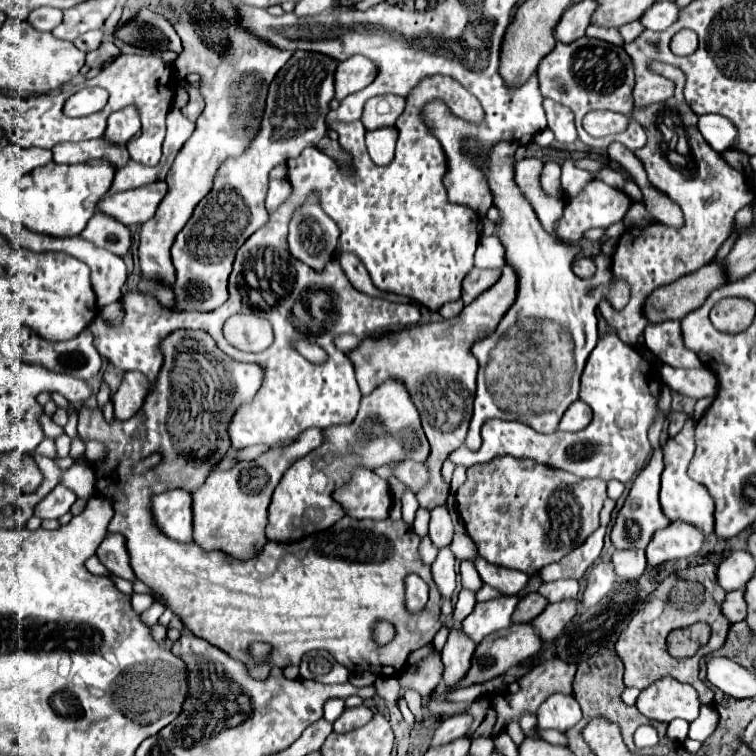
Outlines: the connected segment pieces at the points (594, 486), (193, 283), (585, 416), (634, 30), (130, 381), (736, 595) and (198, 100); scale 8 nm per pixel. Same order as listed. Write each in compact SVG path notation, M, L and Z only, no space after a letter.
M500 457L486 465L468 467L468 479L456 493L458 513L466 525L468 535L478 545L480 557L488 563L518 569L526 575L534 575L538 569L560 561L574 547L580 547L590 533L600 527L598 513L606 499L606 481L582 481L570 473L558 469L546 469L536 461Z
M294 51L288 63L276 73L268 89L258 135L240 157L230 157L220 165L212 191L196 205L192 217L176 235L172 245L172 265L176 269L172 289L176 297L176 305L172 307L174 313L206 313L226 301L226 283L238 247L268 223L264 199L270 169L280 165L280 161L298 157L304 147L318 145L324 137L324 117L328 113L328 103L332 101L336 67L338 61L328 55Z
M574 401L560 421L560 431L580 431L592 421L592 409L584 401Z
M634 21L634 23L626 23L626 25L622 25L618 31L620 31L624 43L630 43L630 41L634 41L634 39L644 31L644 27L642 27L640 21Z
M126 373L124 381L114 395L114 415L116 419L130 419L146 399L146 377L142 373Z
M744 589L738 591L730 591L722 603L722 611L724 615L730 619L730 623L738 623L744 621L748 615L748 605L744 599Z
M190 89L188 93L190 93L190 101L188 101L186 107L182 107L182 113L184 113L190 121L196 121L198 115L202 113L202 109L204 109L204 105L202 105L202 97L200 97L200 93L198 93L196 89Z

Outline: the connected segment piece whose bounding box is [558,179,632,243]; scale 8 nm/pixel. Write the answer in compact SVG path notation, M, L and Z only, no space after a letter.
M594 179L590 187L586 185L586 189L582 189L582 193L578 197L574 197L574 201L566 201L566 213L562 217L562 225L558 227L558 237L560 237L560 241L566 241L566 243L578 243L588 229L610 227L610 225L622 221L624 215L628 213L630 205L632 205L632 199L626 193L606 185L600 179Z

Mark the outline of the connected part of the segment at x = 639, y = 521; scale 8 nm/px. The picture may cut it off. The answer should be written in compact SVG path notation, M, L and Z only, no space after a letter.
M659 416L653 423L649 430L648 437L653 447L652 459L648 461L646 469L642 469L642 473L638 473L638 477L634 479L632 483L632 489L626 497L626 503L624 507L618 511L618 517L616 517L616 523L612 527L612 545L616 549L630 549L630 547L636 547L636 549L646 549L650 539L654 537L654 533L658 529L664 529L670 525L668 517L662 513L660 509L660 503L658 503L658 491L660 491L660 475L664 471L664 461L662 461L662 451L660 451L659 438L662 432L663 423L665 418Z

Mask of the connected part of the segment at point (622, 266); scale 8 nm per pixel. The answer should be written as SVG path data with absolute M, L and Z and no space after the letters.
M676 79L674 95L668 101L634 107L632 117L648 135L646 145L638 149L636 157L644 163L650 183L680 205L686 225L676 233L670 233L670 227L654 223L652 227L636 231L638 235L632 243L618 243L612 255L612 275L614 279L630 285L632 297L624 309L610 307L606 299L602 299L598 307L608 325L614 327L618 337L622 337L628 345L636 345L640 333L648 325L644 303L650 293L708 265L732 233L736 213L754 201L754 189L748 185L748 179L740 171L732 169L700 135L696 125L698 115L694 115L682 95L682 79Z

